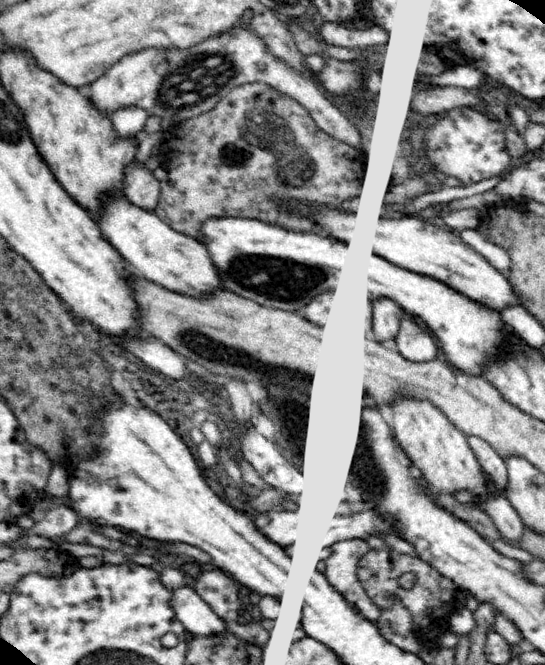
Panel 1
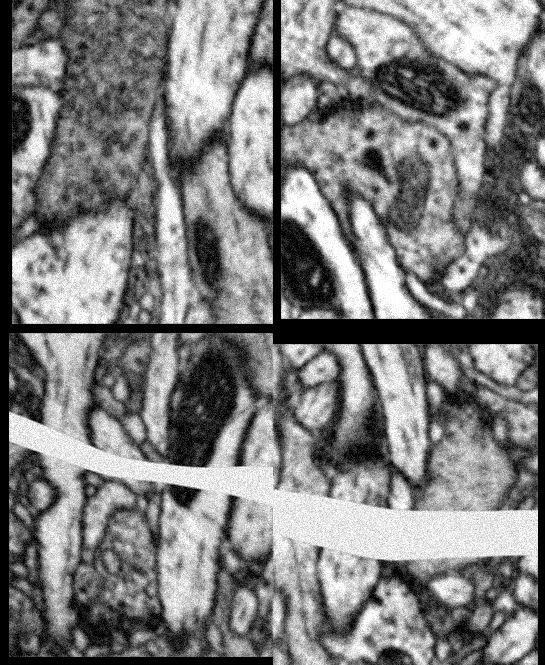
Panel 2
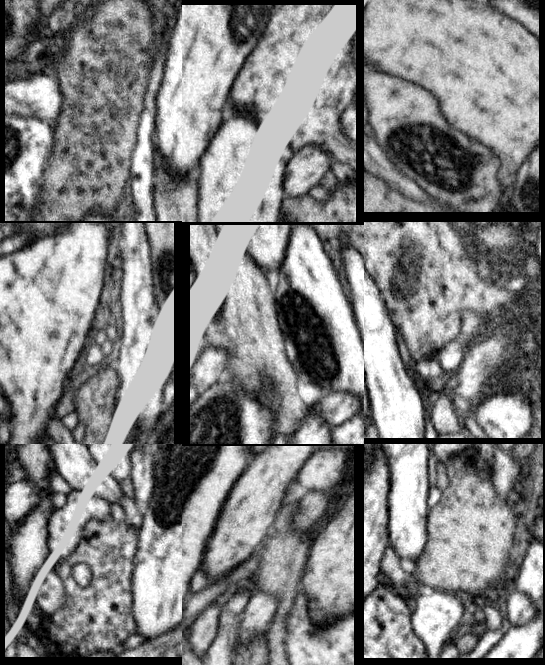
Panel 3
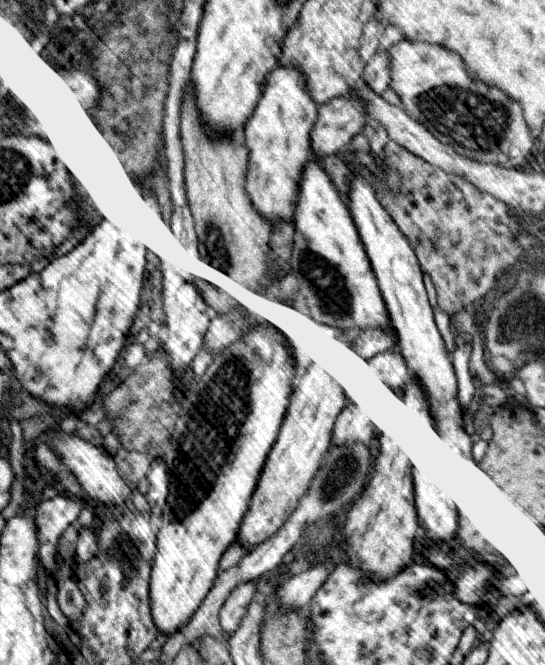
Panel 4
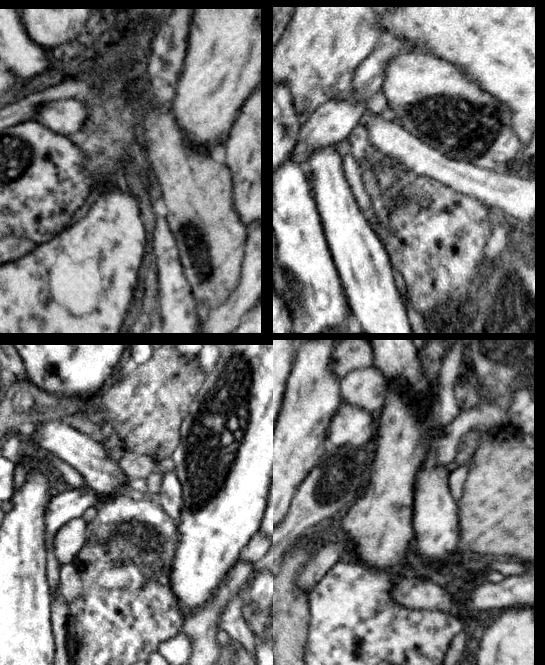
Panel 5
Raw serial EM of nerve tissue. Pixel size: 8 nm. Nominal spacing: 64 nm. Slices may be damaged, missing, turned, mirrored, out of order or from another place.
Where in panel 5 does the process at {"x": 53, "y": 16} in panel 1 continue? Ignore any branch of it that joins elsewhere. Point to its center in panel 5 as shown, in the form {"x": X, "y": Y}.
{"x": 519, "y": 49}

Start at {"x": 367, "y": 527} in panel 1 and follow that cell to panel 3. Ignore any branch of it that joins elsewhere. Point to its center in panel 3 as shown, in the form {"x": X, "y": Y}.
{"x": 72, "y": 459}

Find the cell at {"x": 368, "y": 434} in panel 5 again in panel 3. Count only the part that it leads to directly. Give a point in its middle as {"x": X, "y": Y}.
{"x": 325, "y": 469}

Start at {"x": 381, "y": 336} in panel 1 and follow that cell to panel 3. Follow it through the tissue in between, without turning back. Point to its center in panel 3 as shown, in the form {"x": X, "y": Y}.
{"x": 358, "y": 434}

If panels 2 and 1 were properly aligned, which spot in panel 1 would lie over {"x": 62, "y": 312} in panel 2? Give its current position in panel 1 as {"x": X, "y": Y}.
{"x": 147, "y": 491}

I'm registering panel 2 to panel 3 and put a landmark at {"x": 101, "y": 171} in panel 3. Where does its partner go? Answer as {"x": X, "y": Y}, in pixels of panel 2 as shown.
{"x": 115, "y": 130}

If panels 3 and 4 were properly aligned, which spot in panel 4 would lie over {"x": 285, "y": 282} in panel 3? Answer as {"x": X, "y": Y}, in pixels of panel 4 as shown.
{"x": 304, "y": 244}

